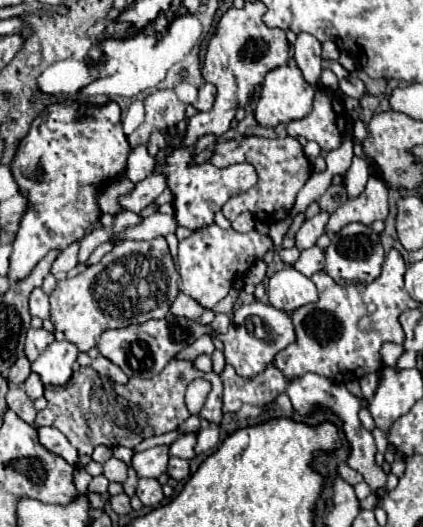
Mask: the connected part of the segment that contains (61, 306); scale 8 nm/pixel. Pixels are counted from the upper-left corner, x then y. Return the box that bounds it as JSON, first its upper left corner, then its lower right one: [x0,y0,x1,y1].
[50,238,178,352]

